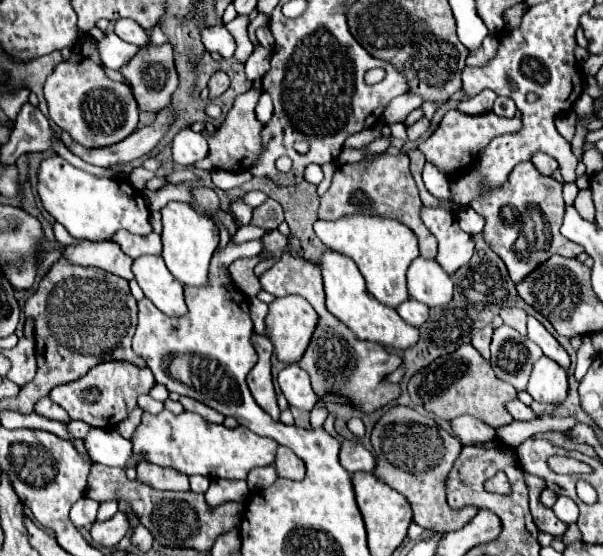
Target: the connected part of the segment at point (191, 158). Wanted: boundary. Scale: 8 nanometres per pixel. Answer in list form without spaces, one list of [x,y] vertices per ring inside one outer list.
[[[184,128],[172,140],[172,156],[176,164],[192,166],[194,162],[208,156],[208,142],[202,134],[196,134],[190,128]]]

